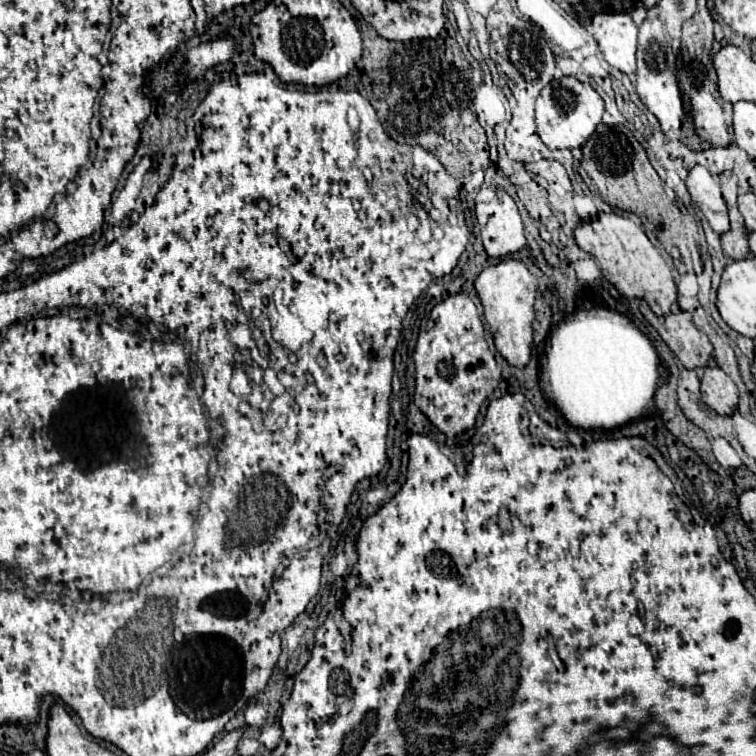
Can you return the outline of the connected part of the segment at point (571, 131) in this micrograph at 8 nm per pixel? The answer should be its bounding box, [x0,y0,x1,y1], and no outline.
[536,77,604,149]

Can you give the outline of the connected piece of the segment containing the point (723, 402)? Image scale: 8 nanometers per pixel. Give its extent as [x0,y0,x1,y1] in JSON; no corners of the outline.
[702,367,738,417]

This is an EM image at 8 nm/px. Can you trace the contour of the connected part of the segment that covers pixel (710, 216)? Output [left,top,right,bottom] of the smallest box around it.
[686,165,730,235]

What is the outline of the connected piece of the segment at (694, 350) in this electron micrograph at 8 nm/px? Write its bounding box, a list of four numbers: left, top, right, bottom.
[640,301,714,369]

